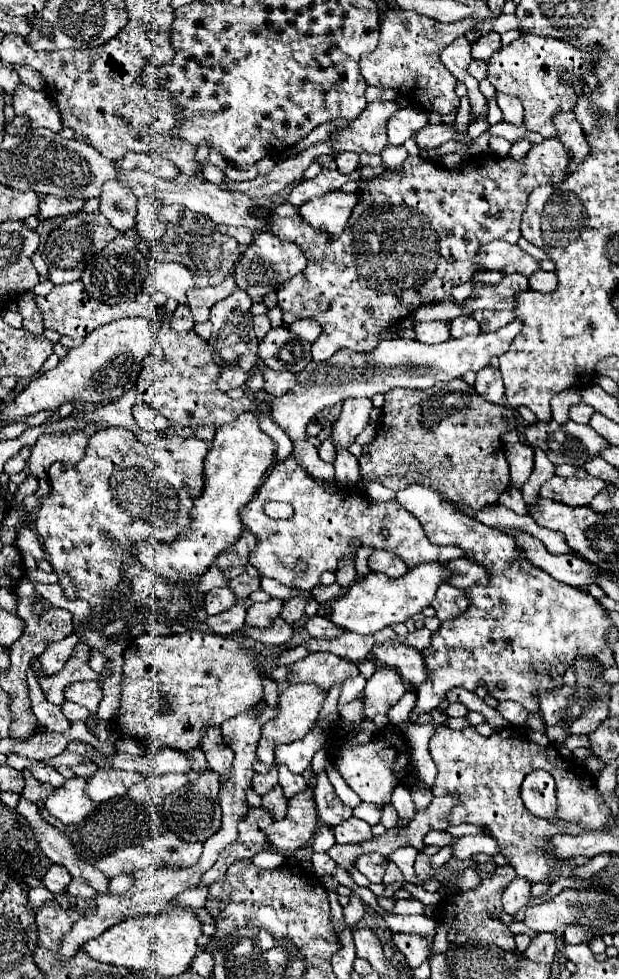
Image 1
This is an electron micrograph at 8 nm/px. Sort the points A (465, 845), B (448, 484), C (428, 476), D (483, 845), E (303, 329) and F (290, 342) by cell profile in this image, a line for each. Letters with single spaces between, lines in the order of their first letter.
A D
B C
E
F

